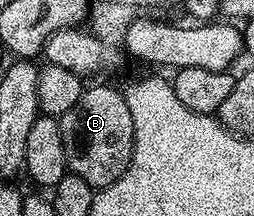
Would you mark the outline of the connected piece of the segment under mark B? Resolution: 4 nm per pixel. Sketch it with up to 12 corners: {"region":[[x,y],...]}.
{"region":[[114,87],[60,117],[67,168],[101,189],[130,167],[134,126]]}

